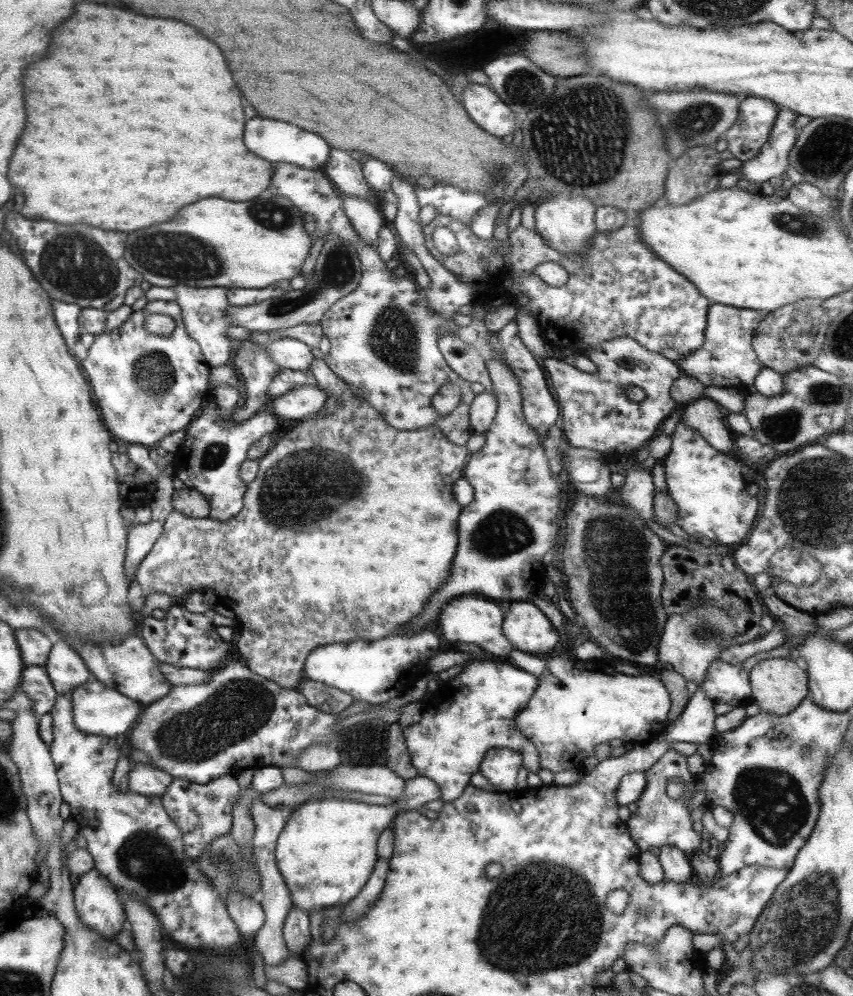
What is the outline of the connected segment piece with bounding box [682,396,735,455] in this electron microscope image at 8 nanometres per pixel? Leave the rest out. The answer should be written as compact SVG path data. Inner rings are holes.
M701 396L688 402L683 410L683 422L695 430L709 446L725 454L735 454L734 433L723 427L726 413L712 400Z

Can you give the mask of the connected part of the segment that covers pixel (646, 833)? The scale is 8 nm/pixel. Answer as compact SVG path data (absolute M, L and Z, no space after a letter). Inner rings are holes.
M671 747L667 748L660 758L653 764L653 767L647 769L645 774L645 788L641 792L640 797L634 801L636 811L626 820L627 830L633 844L637 846L640 852L645 852L647 848L655 846L675 846L677 850L681 850L685 856L693 854L699 849L701 837L691 828L691 816L687 809L687 802L692 796L695 775L687 770L685 763L686 756ZM677 779L685 785L685 797L679 799L671 799L666 795L665 786L669 780Z

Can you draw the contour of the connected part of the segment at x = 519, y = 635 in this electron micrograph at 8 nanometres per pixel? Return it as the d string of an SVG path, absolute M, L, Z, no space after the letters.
M529 601L509 606L501 632L513 649L537 655L549 652L559 640L549 620Z

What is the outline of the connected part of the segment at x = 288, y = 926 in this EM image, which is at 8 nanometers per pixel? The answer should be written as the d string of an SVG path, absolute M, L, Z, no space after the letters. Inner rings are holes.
M291 904L283 920L282 936L291 955L301 958L303 950L309 944L308 914Z

